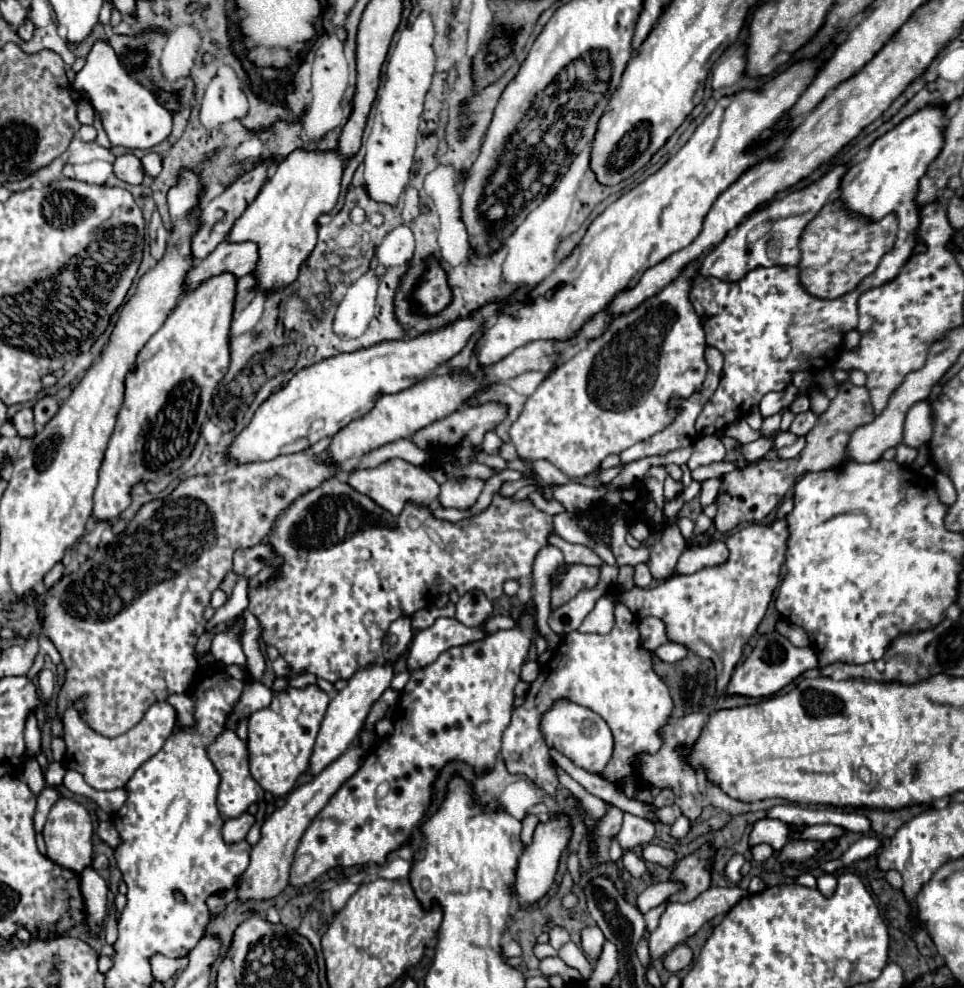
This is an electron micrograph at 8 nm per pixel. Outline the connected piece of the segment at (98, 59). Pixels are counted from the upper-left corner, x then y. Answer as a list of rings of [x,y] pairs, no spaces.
[[[96,41],[92,45],[84,67],[74,77],[74,89],[82,91],[84,97],[94,105],[112,145],[124,149],[150,149],[162,143],[172,131],[172,115],[158,105],[146,87],[142,87],[120,67],[108,41]]]

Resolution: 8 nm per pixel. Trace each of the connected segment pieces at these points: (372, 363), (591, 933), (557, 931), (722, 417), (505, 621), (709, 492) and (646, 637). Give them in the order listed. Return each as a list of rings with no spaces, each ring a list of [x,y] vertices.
[[[466,317],[434,333],[424,333],[408,341],[384,341],[368,349],[322,359],[320,363],[296,371],[280,391],[274,391],[256,409],[250,423],[226,447],[226,459],[240,465],[270,461],[278,455],[304,451],[326,435],[336,435],[348,423],[364,417],[380,395],[412,387],[446,359],[454,357],[466,345],[474,329],[478,329],[478,321],[482,321],[482,317]]]
[[[586,927],[582,931],[582,949],[592,961],[596,961],[600,957],[604,943],[606,943],[606,937],[602,935],[602,931],[598,927]]]
[[[552,927],[552,929],[548,931],[548,935],[550,935],[550,945],[552,945],[554,949],[560,949],[560,947],[568,941],[568,931],[566,931],[564,927]]]
[[[756,267],[738,283],[724,283],[716,277],[700,277],[694,281],[690,299],[700,315],[708,315],[704,323],[706,343],[724,355],[724,377],[706,403],[696,421],[698,435],[714,435],[730,423],[746,417],[758,401],[770,391],[782,391],[790,385],[794,371],[810,371],[818,363],[832,361],[844,341],[844,333],[858,325],[858,297],[862,289],[854,289],[838,299],[818,299],[800,285],[796,267]]]
[[[494,615],[494,617],[490,617],[490,619],[482,625],[482,631],[484,631],[486,635],[490,635],[490,633],[496,633],[496,631],[500,631],[500,629],[510,629],[510,627],[514,627],[514,625],[516,625],[516,621],[514,621],[512,617]]]
[[[708,479],[708,481],[702,483],[702,491],[700,491],[699,494],[699,501],[700,505],[702,505],[702,509],[708,507],[708,505],[716,499],[718,489],[720,489],[720,479]]]
[[[644,617],[640,621],[640,637],[642,637],[642,645],[650,651],[654,651],[658,645],[664,645],[668,641],[664,621],[658,617]]]

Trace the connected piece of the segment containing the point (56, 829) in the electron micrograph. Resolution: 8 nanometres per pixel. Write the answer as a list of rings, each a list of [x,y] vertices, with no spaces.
[[[60,797],[50,809],[50,815],[48,815],[48,821],[44,825],[42,835],[44,835],[44,841],[46,841],[48,857],[54,863],[58,863],[58,865],[62,865],[66,869],[72,869],[76,873],[80,873],[82,869],[86,869],[92,863],[94,821],[92,821],[90,811],[82,803],[76,803],[72,799]]]

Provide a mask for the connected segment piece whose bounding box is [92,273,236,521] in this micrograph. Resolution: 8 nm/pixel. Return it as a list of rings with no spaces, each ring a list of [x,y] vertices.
[[[220,273],[188,291],[164,325],[138,353],[138,369],[126,377],[126,397],[110,437],[100,481],[94,491],[96,519],[114,519],[130,505],[130,489],[140,481],[158,481],[176,471],[192,453],[212,391],[230,367],[230,323],[236,277]]]

